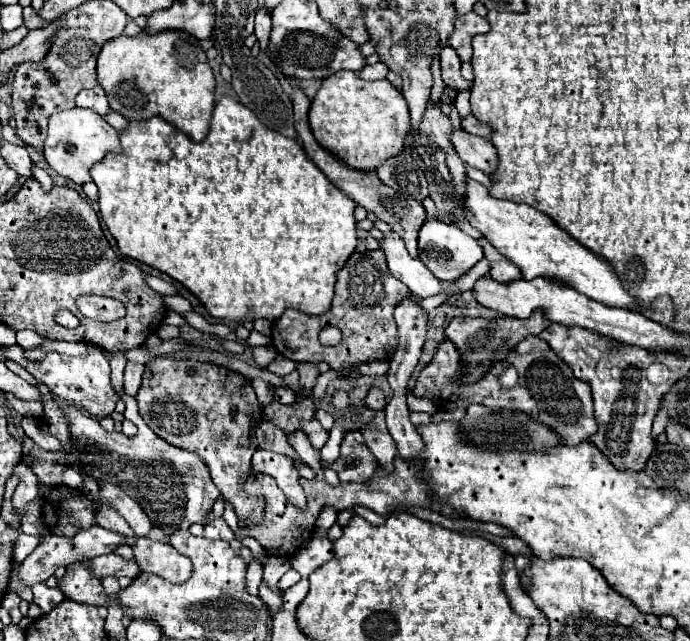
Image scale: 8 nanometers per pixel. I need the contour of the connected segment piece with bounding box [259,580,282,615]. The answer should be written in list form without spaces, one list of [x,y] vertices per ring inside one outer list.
[[[262,580],[259,586],[259,597],[265,602],[268,608],[271,610],[272,615],[281,610],[282,599],[276,593],[274,593]]]

